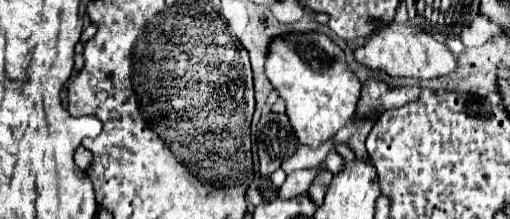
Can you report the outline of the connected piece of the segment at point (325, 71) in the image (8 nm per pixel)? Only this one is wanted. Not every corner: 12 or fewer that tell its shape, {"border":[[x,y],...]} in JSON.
{"border":[[324,34],[272,42],[266,76],[300,144],[354,118],[362,84]]}

